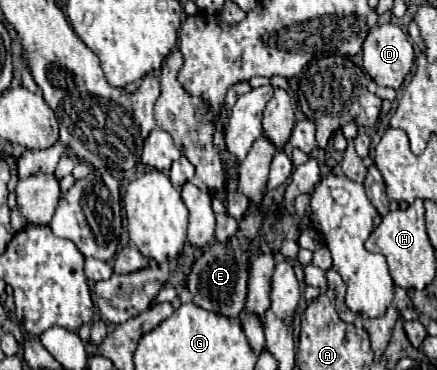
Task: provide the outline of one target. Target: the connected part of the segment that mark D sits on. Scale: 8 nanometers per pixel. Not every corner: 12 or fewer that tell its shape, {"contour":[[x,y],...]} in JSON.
{"contour":[[397,24],[375,26],[363,42],[363,68],[399,90],[413,44]]}

